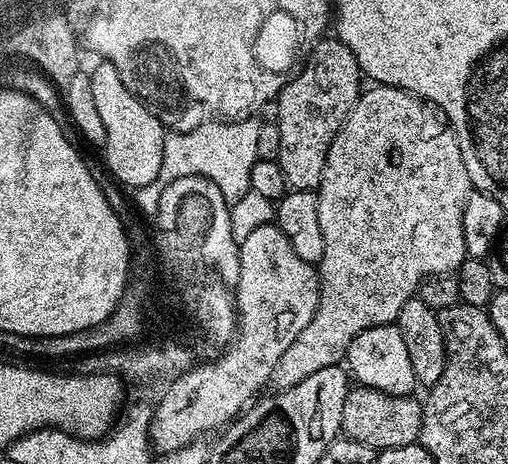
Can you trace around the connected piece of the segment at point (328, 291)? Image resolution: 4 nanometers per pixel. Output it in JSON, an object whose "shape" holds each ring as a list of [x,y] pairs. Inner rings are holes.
{"shape":[[[369,86],[358,96],[355,106],[347,114],[343,126],[335,134],[331,146],[327,150],[327,162],[323,166],[321,185],[316,188],[317,201],[319,202],[319,226],[323,230],[323,258],[319,265],[321,277],[321,293],[319,306],[315,310],[315,318],[307,322],[306,328],[287,346],[283,358],[275,365],[269,384],[274,389],[284,390],[303,382],[303,378],[311,378],[311,374],[319,374],[332,364],[341,364],[345,360],[351,342],[363,330],[371,330],[375,326],[392,324],[396,321],[399,310],[407,301],[418,295],[422,284],[431,276],[443,276],[456,273],[461,263],[466,260],[465,247],[463,246],[463,206],[467,206],[467,198],[474,192],[473,183],[467,174],[467,166],[463,166],[463,154],[457,145],[457,136],[452,127],[440,115],[432,116],[430,105],[422,101],[420,96],[412,92],[404,92],[402,88],[387,88],[384,86]]]}

